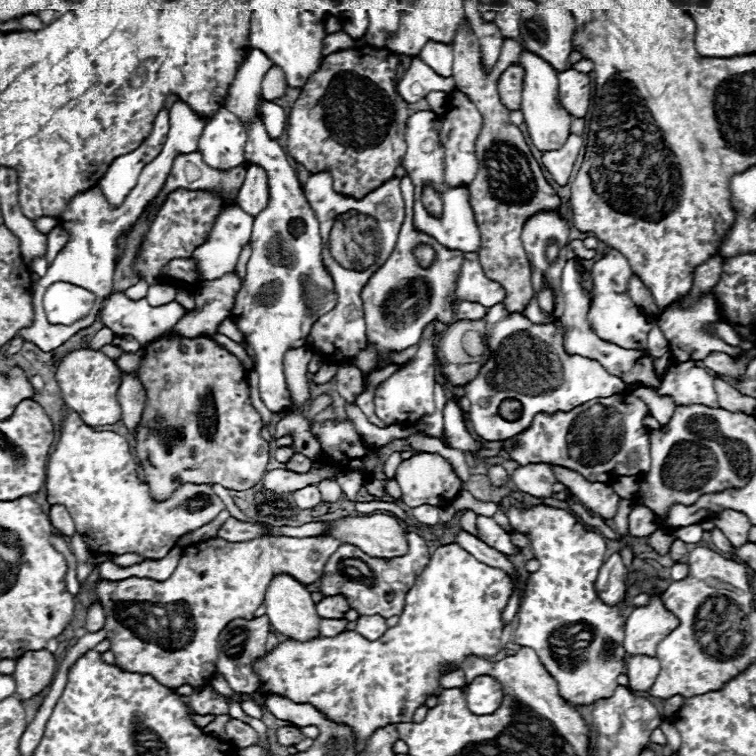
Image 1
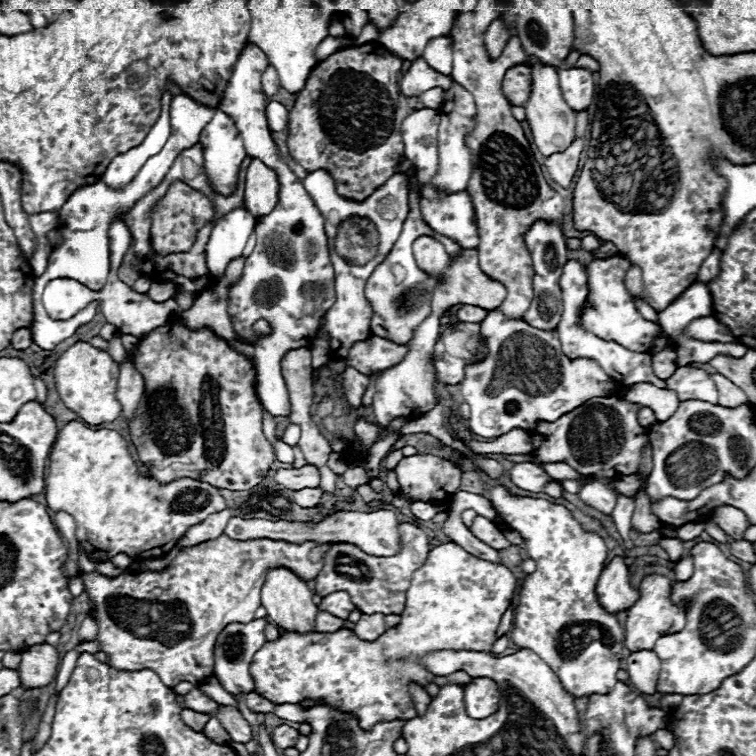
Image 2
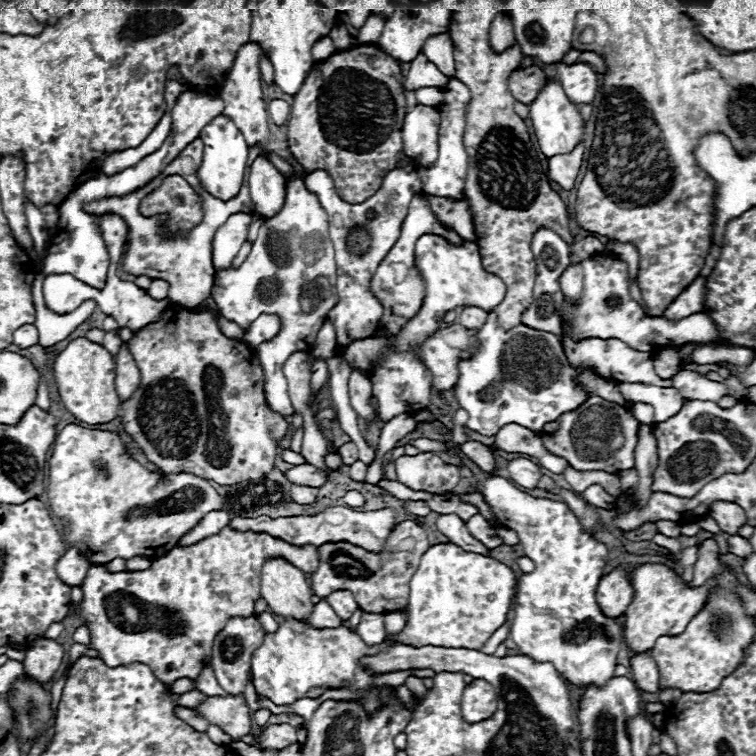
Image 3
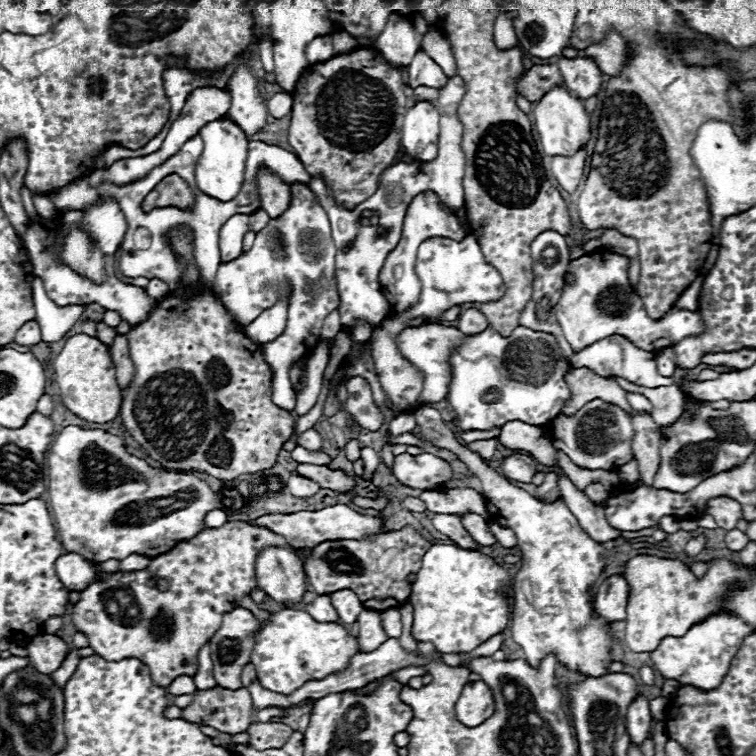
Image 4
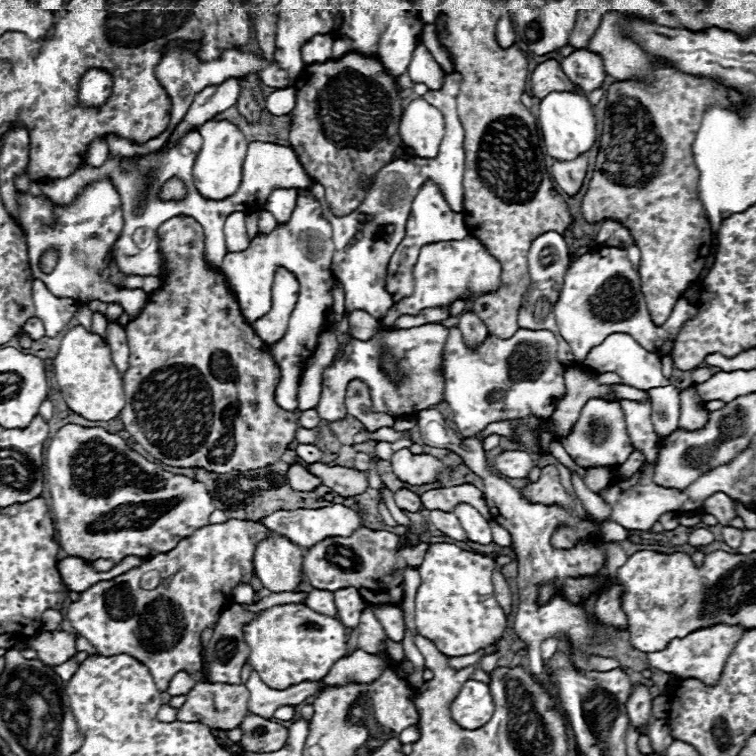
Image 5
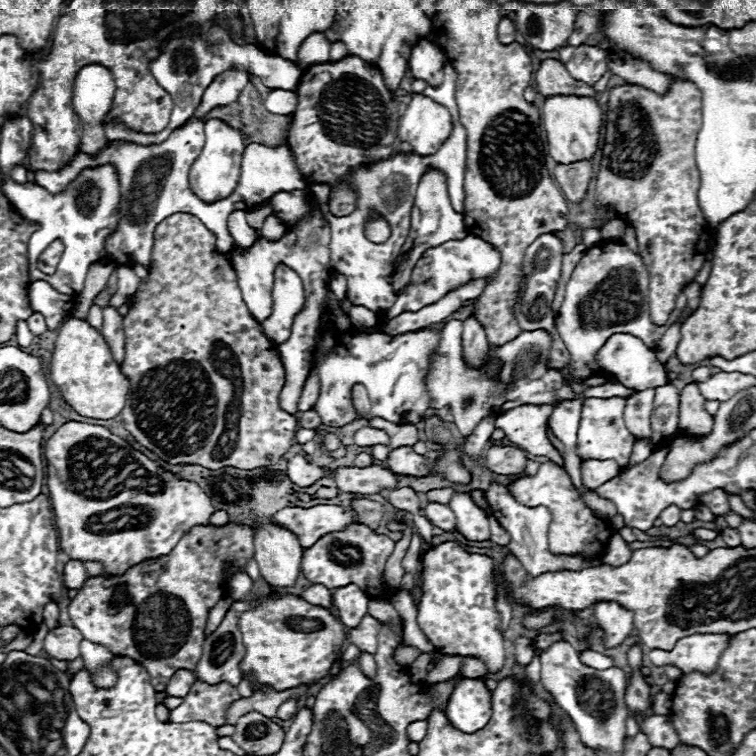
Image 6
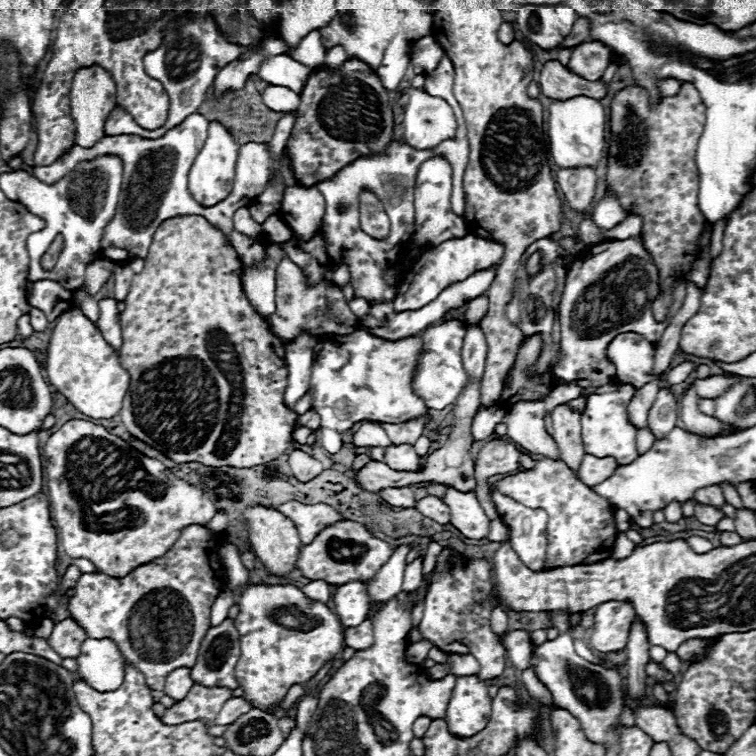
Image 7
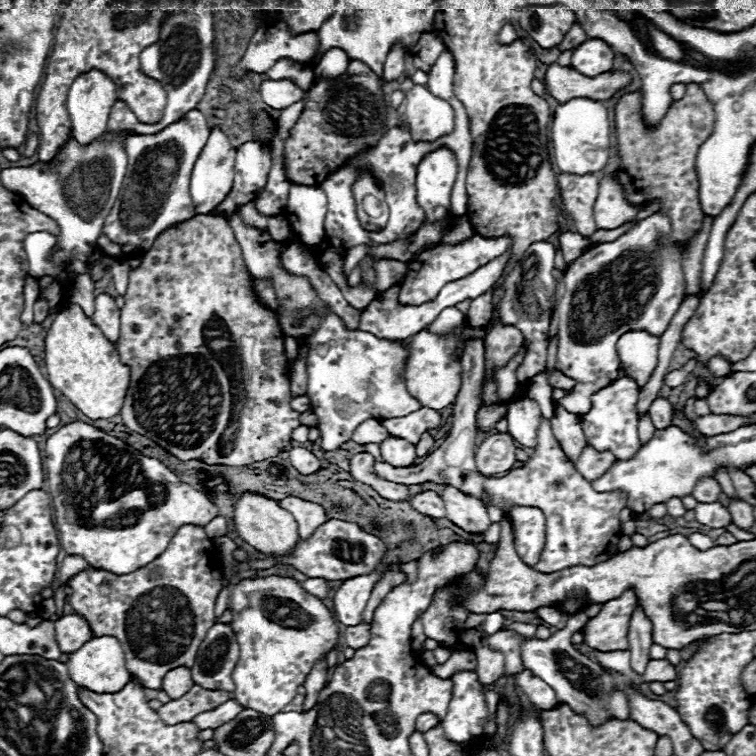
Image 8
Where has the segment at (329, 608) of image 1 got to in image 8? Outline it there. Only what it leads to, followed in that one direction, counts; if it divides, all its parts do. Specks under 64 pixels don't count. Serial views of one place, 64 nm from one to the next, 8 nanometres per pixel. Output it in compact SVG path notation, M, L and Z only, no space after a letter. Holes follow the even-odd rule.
M389 564L380 566L376 572L368 576L356 576L344 580L344 584L334 594L334 614L340 624L356 626L362 622L362 612L370 598L374 582L389 568Z

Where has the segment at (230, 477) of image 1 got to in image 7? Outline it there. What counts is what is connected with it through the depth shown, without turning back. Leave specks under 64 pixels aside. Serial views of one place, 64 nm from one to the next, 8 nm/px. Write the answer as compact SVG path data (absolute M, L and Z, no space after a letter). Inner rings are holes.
M176 216L158 226L158 232L154 234L154 242L150 246L148 258L144 260L144 270L134 276L132 290L128 298L124 300L126 310L120 314L120 324L122 324L122 350L120 350L120 364L130 372L130 388L124 396L124 404L120 410L122 424L126 430L142 440L144 444L150 444L152 448L158 448L166 458L174 460L176 464L184 462L200 462L210 468L220 468L220 466L234 466L234 468L254 468L268 464L270 460L276 460L282 456L290 444L292 444L292 434L298 426L298 414L288 410L284 406L284 390L286 390L286 362L284 362L284 342L274 336L268 328L268 322L256 314L256 310L250 306L246 300L246 294L242 290L242 266L236 250L226 244L224 234L210 226L202 216Z

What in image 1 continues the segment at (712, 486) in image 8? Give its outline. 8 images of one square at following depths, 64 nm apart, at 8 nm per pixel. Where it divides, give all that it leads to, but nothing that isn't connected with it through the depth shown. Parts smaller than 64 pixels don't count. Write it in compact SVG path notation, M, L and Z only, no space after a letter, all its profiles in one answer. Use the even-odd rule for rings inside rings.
M722 510L718 512L714 518L716 528L720 528L724 532L724 536L730 540L732 548L740 548L742 544L748 542L748 534L750 534L750 520L736 510Z

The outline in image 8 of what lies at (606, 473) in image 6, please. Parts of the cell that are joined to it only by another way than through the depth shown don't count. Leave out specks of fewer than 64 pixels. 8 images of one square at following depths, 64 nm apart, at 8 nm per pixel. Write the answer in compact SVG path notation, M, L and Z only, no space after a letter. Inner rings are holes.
M586 446L584 452L582 452L582 456L580 456L580 460L578 460L578 464L576 464L576 468L578 468L578 472L582 472L582 476L586 476L586 480L594 482L594 480L598 480L598 476L602 476L612 464L614 464L612 452L602 452L602 454L600 454L600 452L596 452L594 448Z

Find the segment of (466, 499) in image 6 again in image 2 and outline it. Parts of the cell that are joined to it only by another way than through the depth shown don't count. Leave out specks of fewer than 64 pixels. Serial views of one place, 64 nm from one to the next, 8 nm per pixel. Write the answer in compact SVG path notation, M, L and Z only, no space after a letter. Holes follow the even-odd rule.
M476 516L470 530L474 532L474 536L478 536L478 540L482 540L484 544L490 544L494 550L504 550L510 546L502 528L484 516Z

